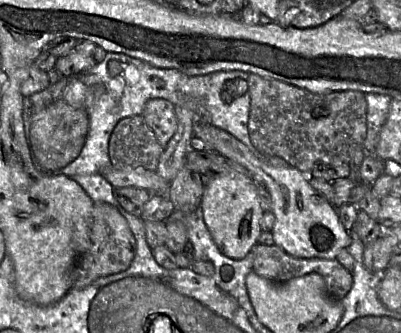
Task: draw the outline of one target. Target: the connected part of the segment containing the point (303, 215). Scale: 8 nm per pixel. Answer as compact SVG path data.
M210 122L194 125L194 136L228 159L241 164L258 185L263 185L271 196L271 212L275 222L271 233L274 245L291 256L303 259L335 259L343 248L352 243L349 232L342 225L337 208L321 196L299 169L276 167L257 158L242 142Z

